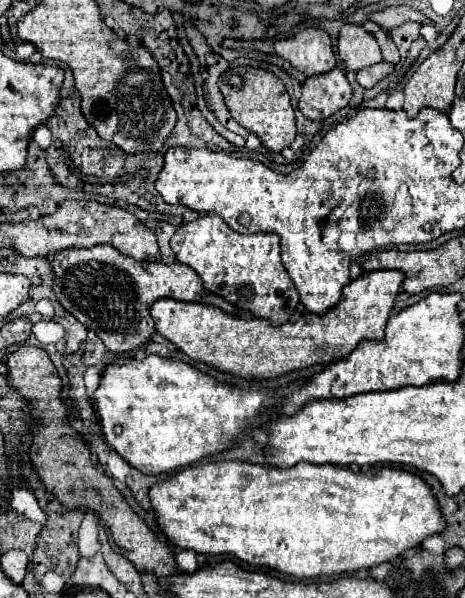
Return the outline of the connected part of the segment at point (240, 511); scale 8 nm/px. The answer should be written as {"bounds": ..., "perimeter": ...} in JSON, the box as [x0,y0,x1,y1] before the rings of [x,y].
{"bounds":[149,461,445,579],"perimeter":[[[213,461],[213,463],[185,467],[183,471],[175,473],[167,481],[153,485],[149,495],[151,495],[151,503],[155,509],[157,521],[161,523],[169,541],[173,541],[179,549],[193,549],[195,553],[203,553],[203,555],[235,555],[245,563],[269,567],[269,569],[281,571],[281,573],[297,577],[297,579],[311,579],[311,577],[319,577],[319,575],[339,575],[339,573],[369,569],[373,565],[379,565],[383,561],[397,557],[405,549],[421,545],[421,541],[425,537],[435,535],[445,527],[445,521],[441,519],[441,513],[439,513],[439,507],[437,507],[437,501],[435,501],[431,489],[417,475],[399,471],[399,469],[391,469],[391,467],[377,467],[377,473],[353,473],[351,469],[339,467],[339,465],[311,465],[311,463],[303,463],[303,461],[293,467],[255,465],[255,463],[247,463],[247,461]]]}

